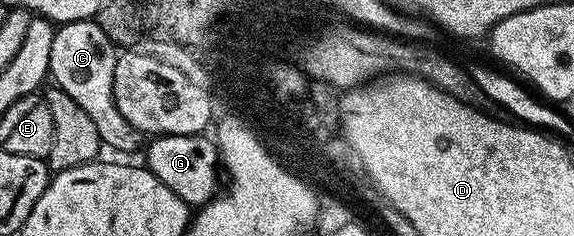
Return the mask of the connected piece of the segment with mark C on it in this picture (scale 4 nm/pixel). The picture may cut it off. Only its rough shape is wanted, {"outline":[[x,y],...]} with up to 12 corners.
{"outline":[[97,20],[58,25],[50,77],[118,153],[144,134],[116,107],[119,50]]}

